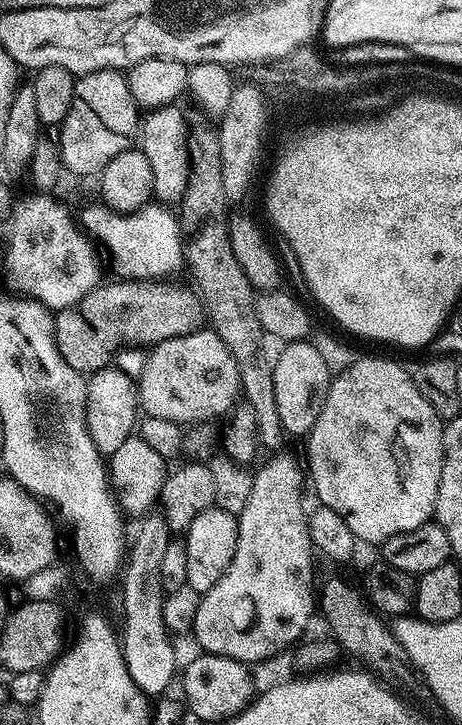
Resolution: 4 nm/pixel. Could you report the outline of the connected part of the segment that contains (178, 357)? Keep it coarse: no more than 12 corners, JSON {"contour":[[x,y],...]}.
{"contour":[[208,326],[151,345],[143,415],[181,426],[227,417],[238,366]]}

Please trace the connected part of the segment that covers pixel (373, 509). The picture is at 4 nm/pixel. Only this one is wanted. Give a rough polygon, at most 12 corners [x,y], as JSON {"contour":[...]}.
{"contour":[[357,358],[308,443],[357,541],[433,519],[444,424],[406,367]]}

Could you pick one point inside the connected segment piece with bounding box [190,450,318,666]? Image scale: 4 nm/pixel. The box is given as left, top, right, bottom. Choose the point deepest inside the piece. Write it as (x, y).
(264, 602)

